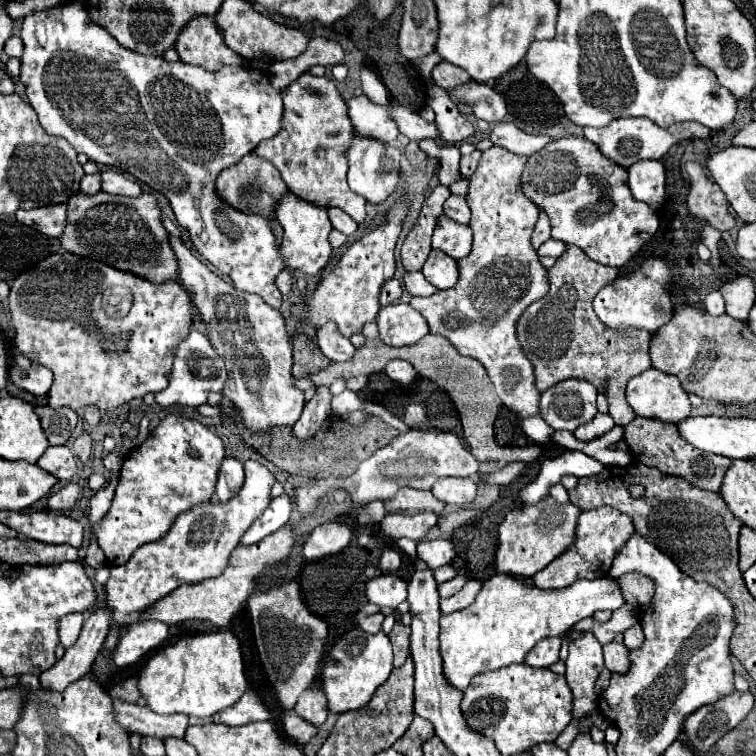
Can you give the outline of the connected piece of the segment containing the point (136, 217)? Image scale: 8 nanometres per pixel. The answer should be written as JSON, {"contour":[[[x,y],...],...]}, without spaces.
{"contour":[[[76,193],[68,201],[66,229],[60,245],[76,255],[90,257],[112,265],[122,271],[132,271],[152,283],[178,279],[178,265],[172,249],[168,247],[166,229],[160,223],[160,207],[154,195],[142,193],[140,197],[120,197],[108,193],[84,195]]]}

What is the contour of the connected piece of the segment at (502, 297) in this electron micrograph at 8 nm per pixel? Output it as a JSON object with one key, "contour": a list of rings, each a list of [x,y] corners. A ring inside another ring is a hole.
{"contour":[[[490,147],[482,153],[480,165],[470,179],[470,189],[466,195],[468,207],[472,211],[470,227],[474,231],[474,247],[468,257],[458,261],[460,281],[452,289],[438,291],[432,297],[412,297],[410,301],[410,305],[416,311],[420,311],[420,315],[428,321],[430,333],[448,337],[448,341],[456,347],[460,355],[474,357],[480,363],[484,363],[498,397],[520,419],[526,419],[528,415],[538,415],[540,391],[536,389],[534,367],[524,355],[520,341],[516,339],[516,323],[528,305],[532,305],[536,299],[542,299],[548,293],[548,269],[542,267],[540,257],[530,241],[532,227],[538,219],[538,207],[520,191],[520,179],[526,161],[528,157],[504,151],[502,147]]]}

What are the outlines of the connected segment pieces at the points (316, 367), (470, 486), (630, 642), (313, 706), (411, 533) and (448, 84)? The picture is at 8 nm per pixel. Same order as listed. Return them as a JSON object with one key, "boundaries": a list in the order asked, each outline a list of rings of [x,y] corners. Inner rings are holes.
{"boundaries":[[[[298,335],[294,337],[294,371],[292,375],[296,379],[312,375],[314,371],[320,371],[324,367],[328,367],[332,361],[322,355],[318,343],[306,335]]],[[[444,477],[434,483],[432,493],[444,503],[466,507],[476,497],[476,483],[470,477]]],[[[632,625],[628,631],[624,631],[624,645],[628,649],[638,649],[644,643],[644,631],[640,629],[640,625]]],[[[308,687],[300,695],[294,711],[300,717],[304,717],[306,721],[310,721],[310,723],[314,723],[314,725],[320,727],[326,721],[328,713],[330,713],[326,703],[328,703],[328,699],[324,699],[324,691],[320,691],[320,687]]],[[[418,513],[418,515],[386,514],[380,523],[381,530],[393,540],[409,538],[418,542],[434,527],[438,515],[434,513]]],[[[440,61],[434,69],[432,69],[432,79],[436,81],[436,85],[440,85],[442,89],[452,89],[464,81],[468,81],[470,77],[466,75],[466,71],[462,67],[456,65],[448,65],[446,61]]]]}

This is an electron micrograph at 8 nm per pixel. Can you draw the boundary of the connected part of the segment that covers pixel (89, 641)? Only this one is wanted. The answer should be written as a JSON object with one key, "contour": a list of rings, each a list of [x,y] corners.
{"contour":[[[102,603],[90,613],[88,621],[84,621],[76,645],[68,647],[64,657],[40,675],[40,683],[52,691],[64,691],[70,683],[84,677],[90,671],[98,651],[102,649],[110,625],[112,611],[108,611],[108,605]]]}

